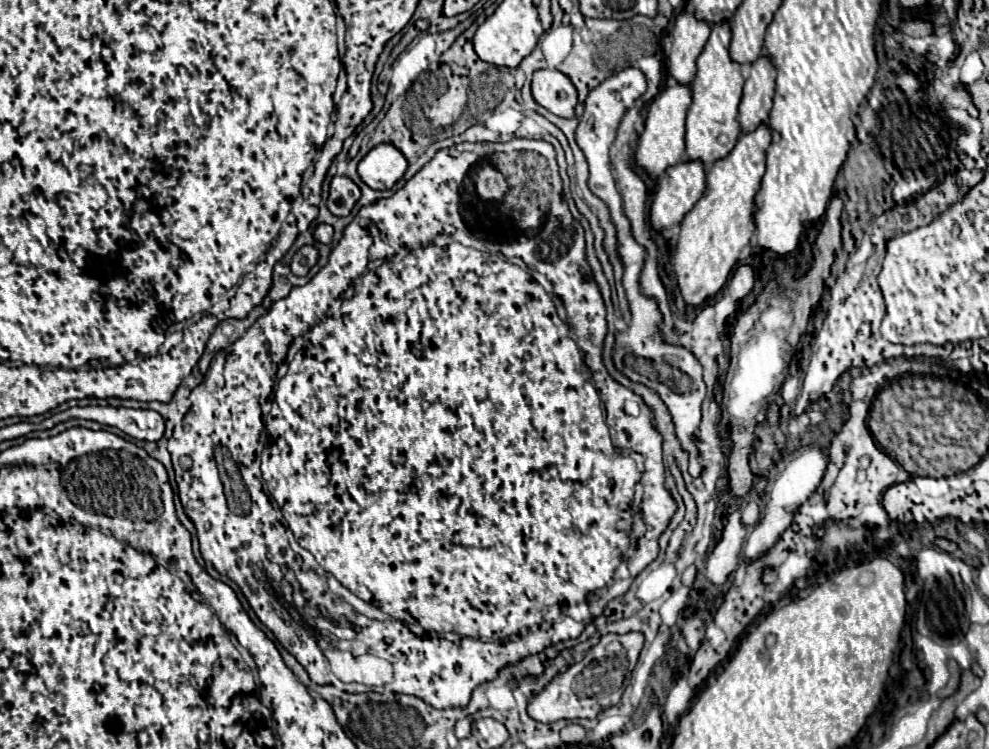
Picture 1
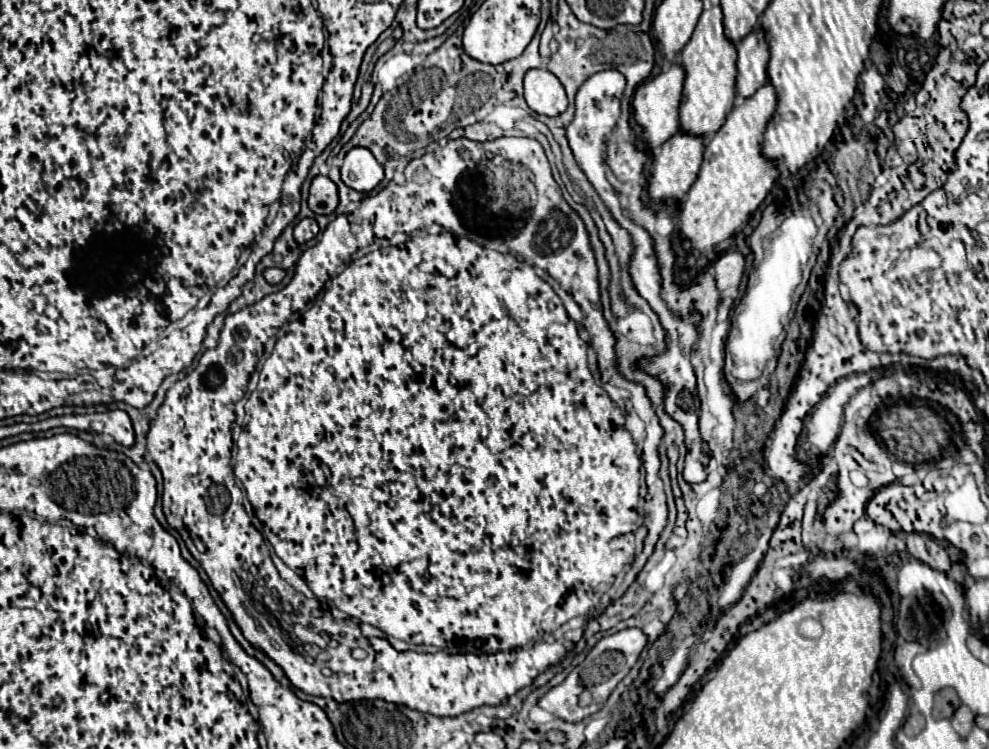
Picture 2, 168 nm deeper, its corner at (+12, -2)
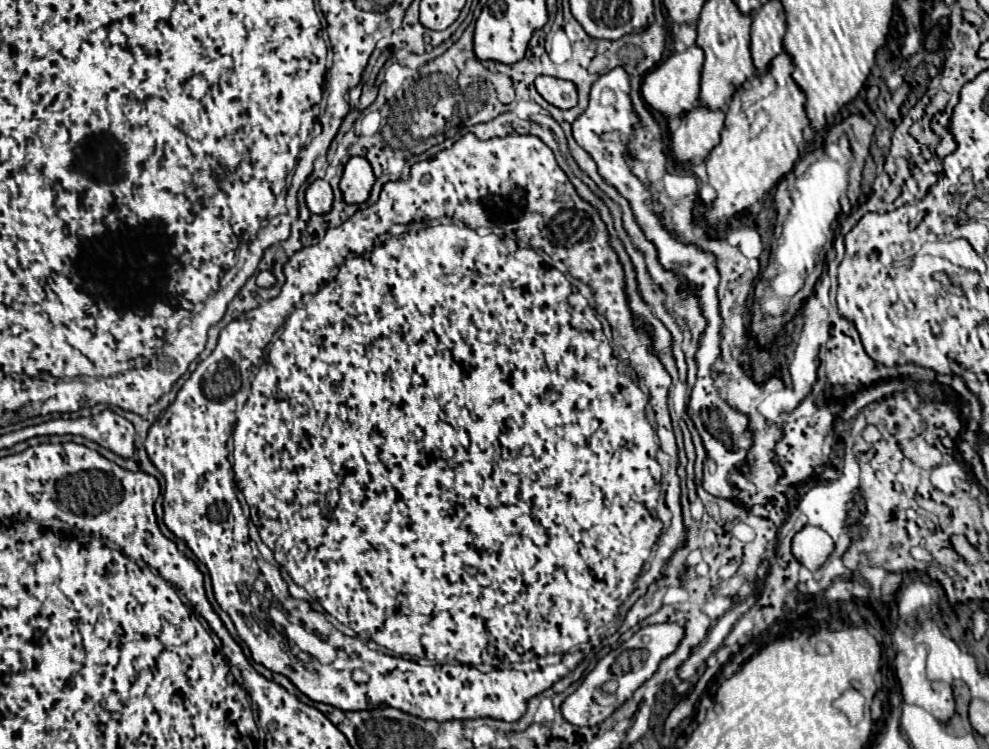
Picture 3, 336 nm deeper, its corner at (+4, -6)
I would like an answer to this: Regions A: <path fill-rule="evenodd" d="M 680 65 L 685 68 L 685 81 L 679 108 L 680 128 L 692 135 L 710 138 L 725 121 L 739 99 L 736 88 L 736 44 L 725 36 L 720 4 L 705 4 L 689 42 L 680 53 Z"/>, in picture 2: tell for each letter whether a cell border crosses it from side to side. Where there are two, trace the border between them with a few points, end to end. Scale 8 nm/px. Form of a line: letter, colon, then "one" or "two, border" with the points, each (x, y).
A: one

